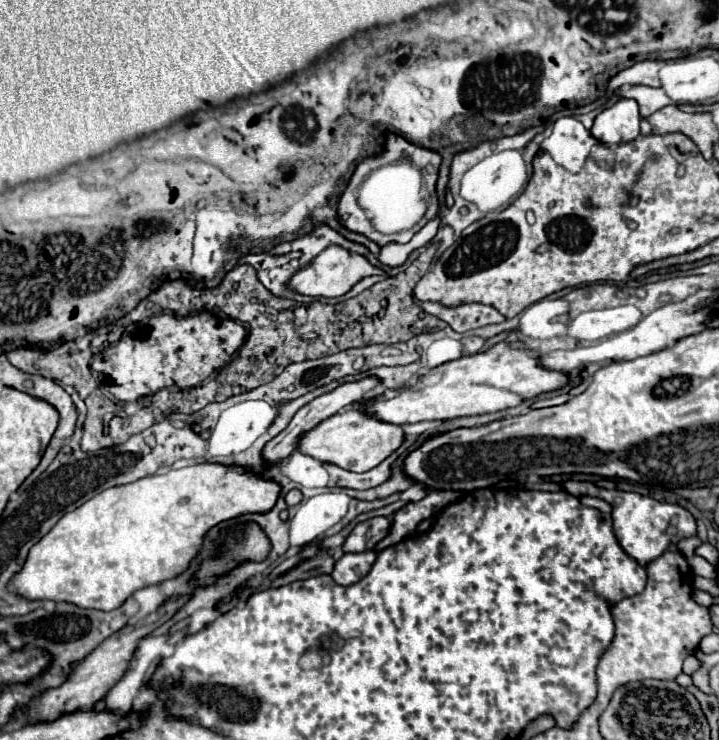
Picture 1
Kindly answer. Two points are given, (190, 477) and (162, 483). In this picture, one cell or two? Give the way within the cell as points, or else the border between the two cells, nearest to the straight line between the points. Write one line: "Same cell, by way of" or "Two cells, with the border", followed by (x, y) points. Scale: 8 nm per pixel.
Same cell, by way of (175, 487)

